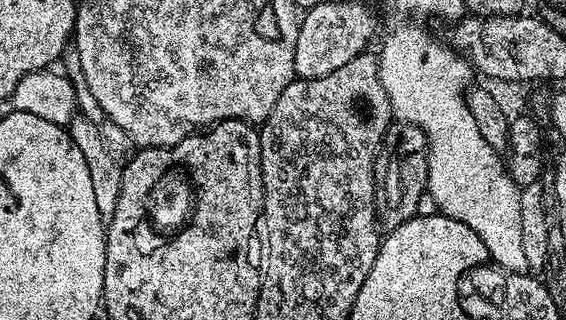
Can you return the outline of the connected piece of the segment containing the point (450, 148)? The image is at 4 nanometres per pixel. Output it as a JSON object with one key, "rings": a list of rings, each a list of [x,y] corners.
{"rings":[[[398,25],[378,50],[379,79],[391,103],[393,118],[418,125],[427,135],[427,193],[434,197],[437,212],[470,225],[482,237],[482,245],[486,245],[489,260],[495,266],[523,275],[529,266],[522,249],[521,188],[509,175],[501,152],[489,145],[474,117],[470,117],[466,92],[473,82],[472,64],[444,47],[436,47],[435,39],[416,25]]]}

